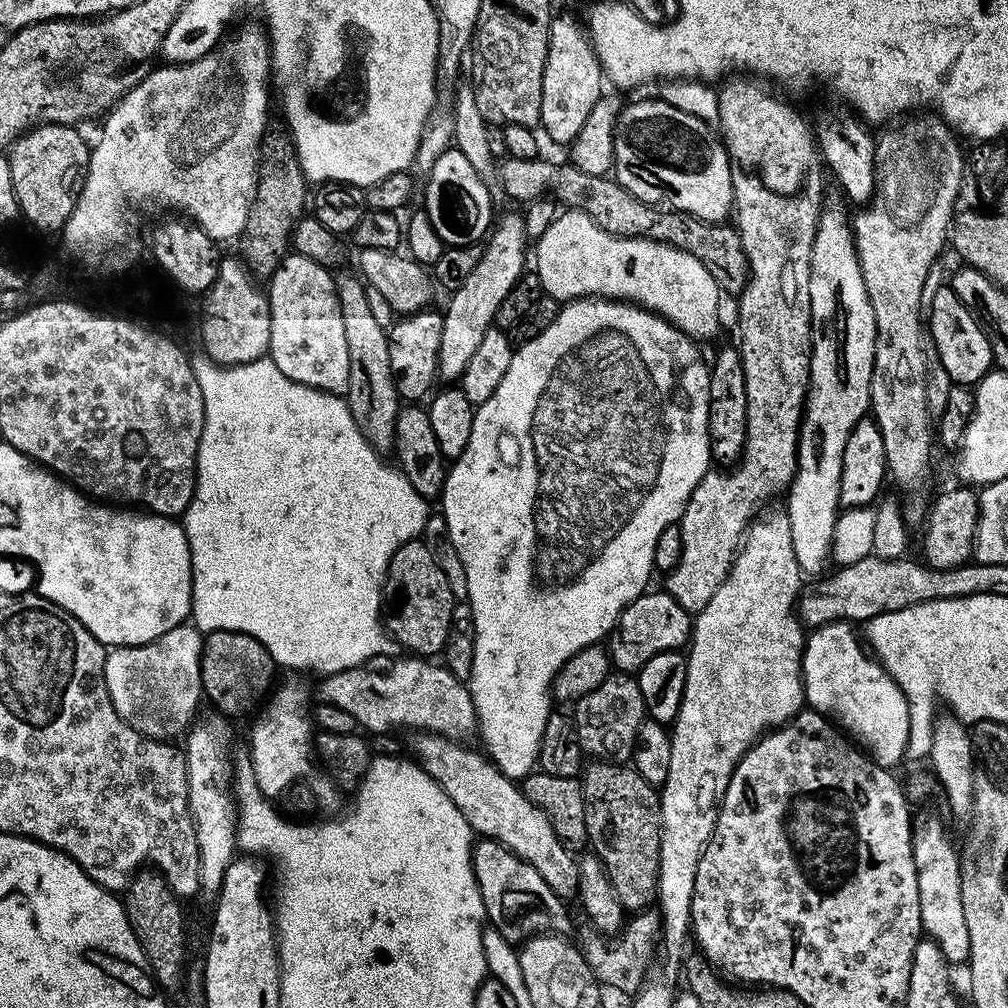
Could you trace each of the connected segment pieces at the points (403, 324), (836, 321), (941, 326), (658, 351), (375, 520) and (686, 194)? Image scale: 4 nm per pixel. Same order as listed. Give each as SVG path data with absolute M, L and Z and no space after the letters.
M423 310L412 315L401 315L388 329L390 370L396 393L404 402L423 401L433 391L432 383L437 383L438 380L438 346L442 346L444 313L440 310L432 311Z
M825 207L816 227L810 266L810 310L810 387L804 398L804 414L800 421L796 476L786 489L786 511L801 573L820 574L825 571L824 563L829 563L834 526L842 508L842 449L846 446L846 438L850 438L850 430L854 430L856 423L865 419L869 411L876 349L874 306L870 306L866 294L850 216L840 208Z
M951 286L940 288L938 294L934 294L928 329L934 338L934 346L938 346L938 358L942 358L942 366L946 366L946 374L950 374L953 385L975 386L993 371L992 347L984 327L972 309L960 301L958 294L954 294Z
M581 298L565 303L561 307L559 314L554 318L554 322L550 322L550 326L546 326L546 330L542 330L542 334L538 334L538 338L534 338L525 344L520 344L513 351L510 370L506 370L506 375L503 376L498 390L494 390L494 394L490 398L486 398L486 402L482 402L475 409L472 418L472 429L470 430L470 442L466 442L466 450L462 450L462 454L455 457L447 469L442 493L442 501L444 500L442 515L448 527L448 540L454 546L458 558L462 558L462 566L466 569L466 586L468 587L468 599L466 603L472 607L474 630L476 631L476 637L474 638L474 666L472 667L472 676L466 683L468 691L472 693L472 701L474 702L476 722L478 725L478 736L479 739L484 739L483 751L486 753L488 759L495 764L497 770L503 776L510 777L511 780L517 782L523 781L524 777L537 767L540 759L542 730L546 730L546 722L554 708L552 680L558 674L558 670L570 657L578 654L578 650L582 650L591 644L601 643L618 622L618 618L622 614L624 607L644 595L646 589L649 587L648 579L651 578L652 574L654 575L655 543L658 542L659 535L667 527L675 525L679 521L680 515L686 510L686 502L690 498L694 486L698 486L698 482L702 482L702 478L710 471L710 465L713 463L713 459L712 447L708 441L709 365L706 363L706 360L700 357L700 352L696 348L699 348L697 341L687 336L682 330L675 328L669 320L664 319L662 316L657 316L655 312L650 312L648 309L641 308L631 302L617 302L607 298Z
M207 358L201 361L201 364L195 365L204 403L204 425L196 455L196 493L182 517L192 563L191 623L204 634L241 632L258 638L258 642L266 646L281 669L301 668L304 672L327 674L356 668L376 656L389 655L393 651L394 641L388 635L382 619L384 575L388 572L388 563L398 546L417 539L423 533L430 515L429 501L418 494L414 486L410 486L399 467L391 463L388 465L381 453L368 445L368 439L358 430L344 396L331 396L328 392L319 392L317 388L286 378L286 374L282 374L282 370L278 370L270 358L231 366L213 364Z
M659 98L621 107L614 134L614 178L632 196L653 206L724 222L733 215L732 164L713 125Z

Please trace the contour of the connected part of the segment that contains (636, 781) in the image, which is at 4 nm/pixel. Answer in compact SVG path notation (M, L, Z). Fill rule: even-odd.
M596 760L583 769L580 780L582 802L586 806L586 830L591 851L604 862L610 882L614 882L614 894L622 902L625 913L643 912L657 899L658 870L660 869L660 793L627 763L614 764Z

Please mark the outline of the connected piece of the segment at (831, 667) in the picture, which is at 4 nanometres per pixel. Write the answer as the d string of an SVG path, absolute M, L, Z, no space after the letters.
M836 620L832 624L823 624L821 628L813 628L807 633L804 642L804 657L800 663L800 673L804 679L804 698L809 709L817 712L823 712L829 720L835 722L867 755L875 762L880 765L881 768L887 768L889 770L895 769L895 764L905 759L908 750L908 735L910 734L910 720L909 710L906 698L902 694L902 690L894 682L894 678L890 678L890 674L880 665L880 661L876 659L875 655L870 654L869 649L866 647L865 641L860 640L856 637L856 632L851 623L843 620Z

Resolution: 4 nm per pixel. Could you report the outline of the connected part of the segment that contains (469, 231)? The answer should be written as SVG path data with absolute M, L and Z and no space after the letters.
M455 146L449 147L448 151L438 158L438 162L434 162L427 180L422 210L433 223L438 238L442 238L445 246L481 243L489 235L494 224L494 201L486 190L482 178L478 178L474 166L470 166L466 154L459 152Z

